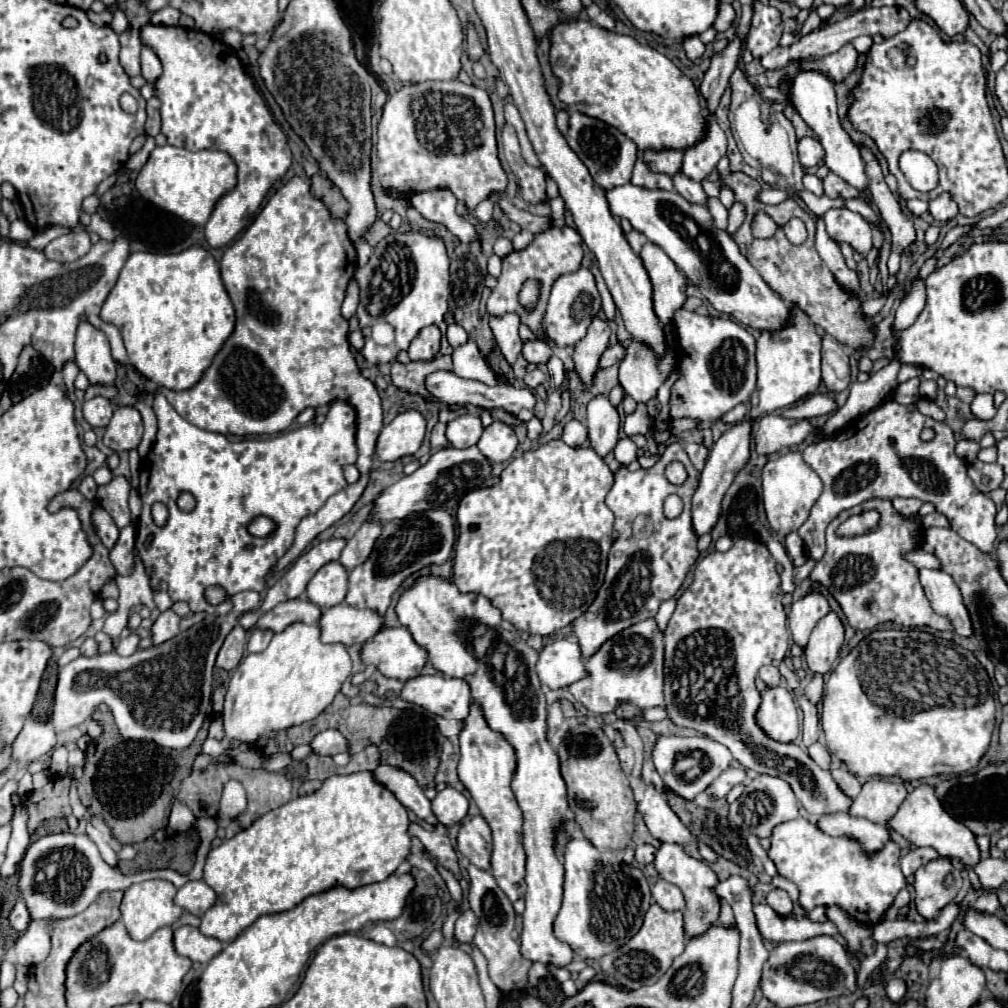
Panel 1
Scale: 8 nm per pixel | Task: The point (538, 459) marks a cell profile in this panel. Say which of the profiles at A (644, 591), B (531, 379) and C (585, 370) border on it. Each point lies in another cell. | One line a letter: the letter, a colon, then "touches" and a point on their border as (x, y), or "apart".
A: touches (599, 587)
B: apart
C: apart

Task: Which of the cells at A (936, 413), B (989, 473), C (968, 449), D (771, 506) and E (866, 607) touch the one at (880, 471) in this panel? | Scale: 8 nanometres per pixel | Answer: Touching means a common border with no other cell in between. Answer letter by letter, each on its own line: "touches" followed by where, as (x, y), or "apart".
A: touches (927, 414)
B: touches (973, 482)
C: touches (959, 456)
D: touches (821, 489)
E: touches (846, 510)

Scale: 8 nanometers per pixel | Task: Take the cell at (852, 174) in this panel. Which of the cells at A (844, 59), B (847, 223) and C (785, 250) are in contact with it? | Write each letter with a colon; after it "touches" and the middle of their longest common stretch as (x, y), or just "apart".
A: touches (821, 72)
B: apart
C: apart

